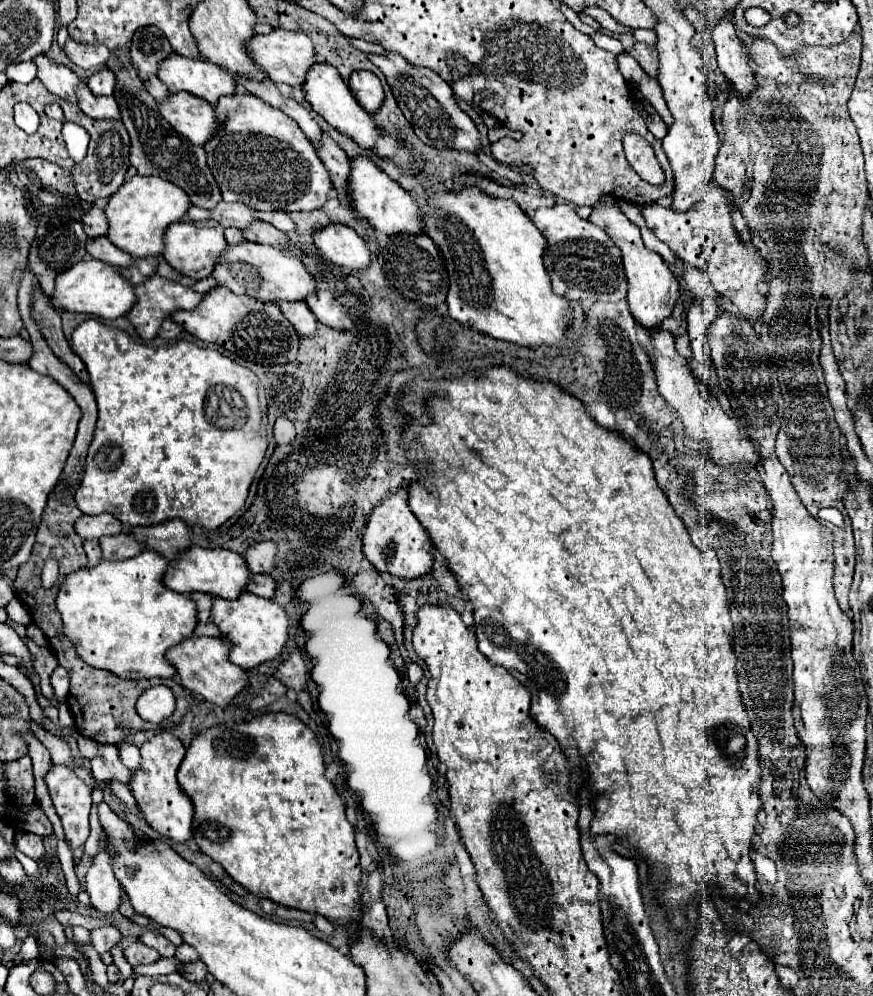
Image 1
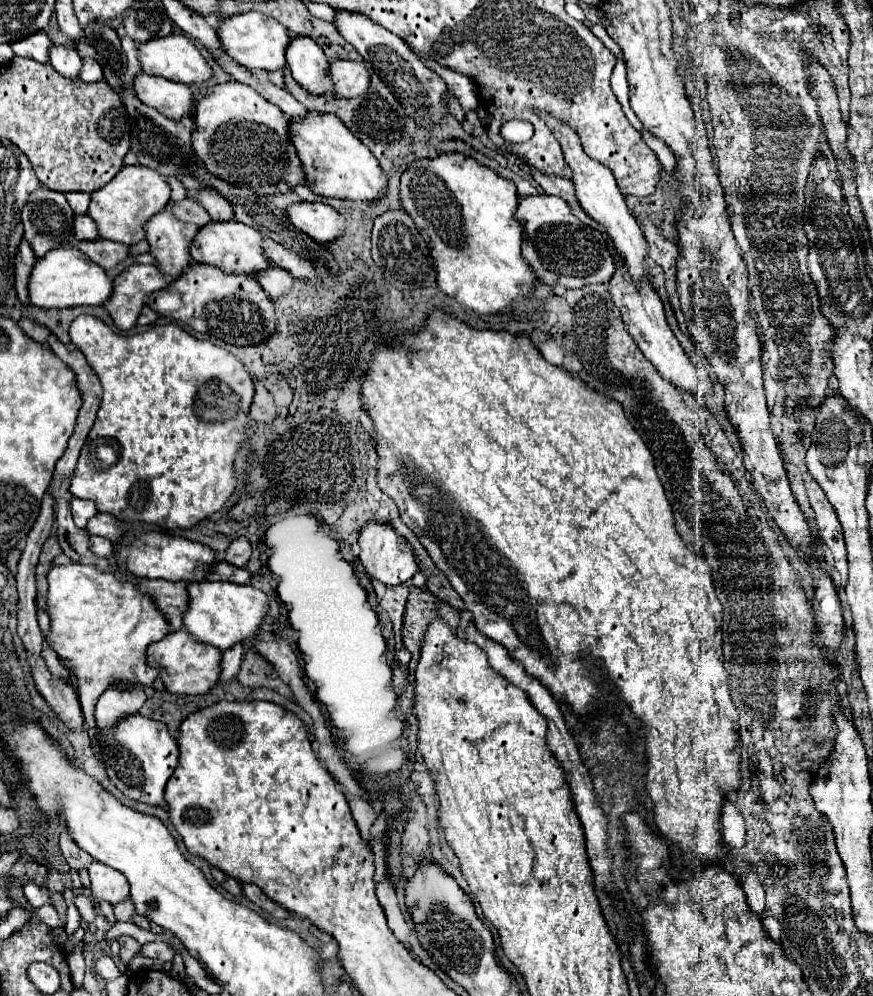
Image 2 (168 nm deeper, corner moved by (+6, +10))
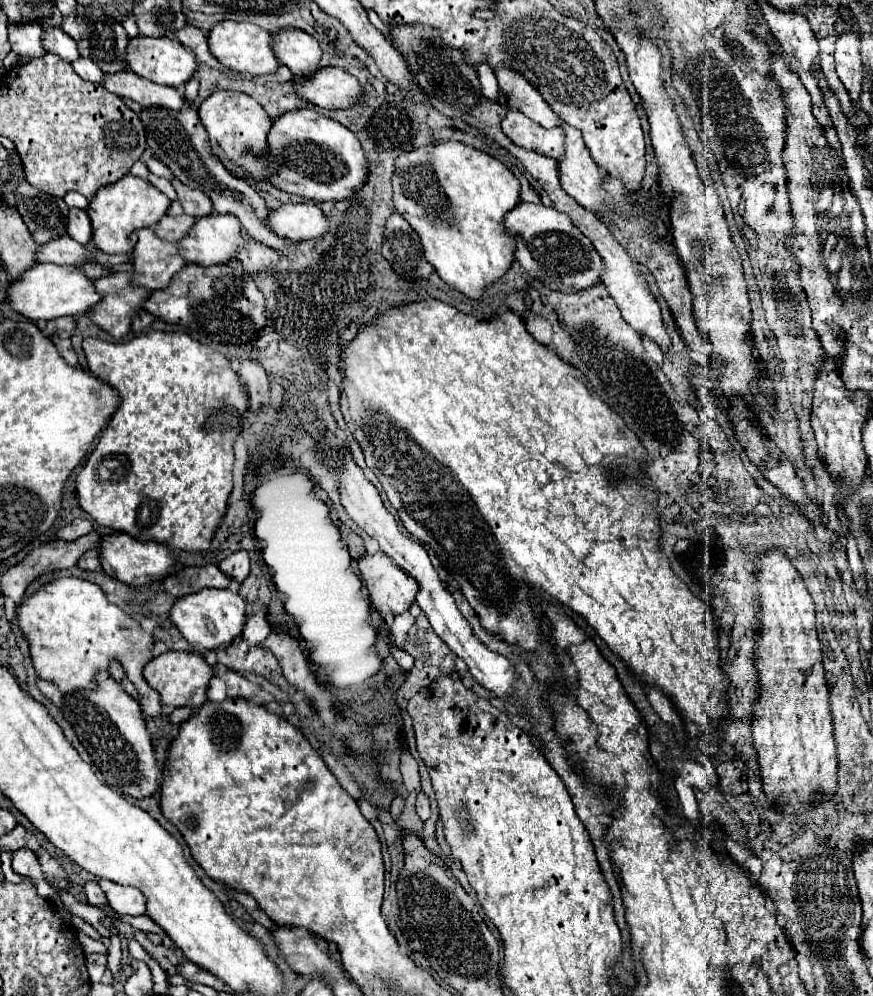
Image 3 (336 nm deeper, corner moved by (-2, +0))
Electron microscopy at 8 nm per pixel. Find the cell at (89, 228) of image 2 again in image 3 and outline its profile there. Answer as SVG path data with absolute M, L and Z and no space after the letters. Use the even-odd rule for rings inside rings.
M71 209L71 223L67 223L67 233L79 243L89 243L93 239L93 227L89 215L85 211Z

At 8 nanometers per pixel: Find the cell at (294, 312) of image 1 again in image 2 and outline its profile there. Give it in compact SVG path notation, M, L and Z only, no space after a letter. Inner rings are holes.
M271 263L267 269L263 269L263 273L255 275L255 279L259 281L259 285L265 289L265 293L271 299L287 295L291 291L291 285L293 285L291 273L287 273L285 269L279 269L275 263Z

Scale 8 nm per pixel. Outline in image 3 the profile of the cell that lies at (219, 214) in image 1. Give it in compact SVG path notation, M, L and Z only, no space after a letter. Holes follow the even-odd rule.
M165 215L161 219L161 223L157 223L153 229L159 231L159 235L163 235L163 239L171 239L171 241L179 241L183 239L195 225L195 217L191 215L177 215L177 217L171 217L171 215Z

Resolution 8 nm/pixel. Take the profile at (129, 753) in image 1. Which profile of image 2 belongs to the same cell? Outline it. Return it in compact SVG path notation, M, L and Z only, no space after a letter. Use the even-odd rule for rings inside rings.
M119 681L105 689L95 707L95 719L103 731L111 731L119 719L139 713L147 699L147 693L141 685L135 685L135 689L115 689L115 685L119 685Z

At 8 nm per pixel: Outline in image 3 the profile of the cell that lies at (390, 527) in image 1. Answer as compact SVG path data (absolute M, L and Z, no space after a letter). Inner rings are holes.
M377 551L369 559L359 559L359 571L369 589L371 603L381 615L387 611L399 615L415 603L415 595L419 593L417 581L383 551Z

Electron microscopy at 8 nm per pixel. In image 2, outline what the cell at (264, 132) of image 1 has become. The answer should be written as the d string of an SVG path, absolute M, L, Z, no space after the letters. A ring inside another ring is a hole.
M235 79L205 87L203 97L195 105L193 121L193 149L215 177L245 185L263 195L287 193L303 183L301 161L289 139L289 121L285 113L263 99L253 87Z

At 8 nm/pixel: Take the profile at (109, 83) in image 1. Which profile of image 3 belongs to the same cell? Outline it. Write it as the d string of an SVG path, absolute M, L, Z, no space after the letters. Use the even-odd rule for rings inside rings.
M79 57L75 63L73 63L73 69L79 73L81 79L85 81L91 81L91 83L103 83L105 81L105 73L91 61L91 59L85 59L85 57Z

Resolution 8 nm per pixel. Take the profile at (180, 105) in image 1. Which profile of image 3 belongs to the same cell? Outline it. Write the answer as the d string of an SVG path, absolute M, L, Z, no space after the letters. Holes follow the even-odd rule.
M121 71L119 75L107 75L105 87L119 97L129 97L137 101L143 109L155 105L155 107L167 107L167 109L179 111L185 101L179 89L157 85L153 81L147 81L135 75L133 71Z

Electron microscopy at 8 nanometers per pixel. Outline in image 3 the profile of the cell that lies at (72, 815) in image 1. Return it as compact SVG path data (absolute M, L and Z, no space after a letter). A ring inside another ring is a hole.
M87 881L83 889L85 889L85 895L89 899L89 905L105 905L107 903L107 899L105 899L101 887L97 885L97 881Z

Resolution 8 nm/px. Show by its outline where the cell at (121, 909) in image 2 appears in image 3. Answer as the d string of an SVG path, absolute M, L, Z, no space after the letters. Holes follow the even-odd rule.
M139 929L135 931L135 939L137 939L137 941L141 943L141 947L161 965L161 969L163 969L169 977L171 977L171 975L177 975L177 963L179 963L179 959L177 959L177 955L175 955L173 949L151 943L149 937L147 937L147 933L145 933L145 931L139 931Z

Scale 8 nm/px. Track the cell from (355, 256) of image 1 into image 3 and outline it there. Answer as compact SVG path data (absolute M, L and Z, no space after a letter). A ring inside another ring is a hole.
M307 201L299 205L287 203L271 211L269 225L279 237L287 237L297 243L321 239L329 231L331 221L315 203Z

